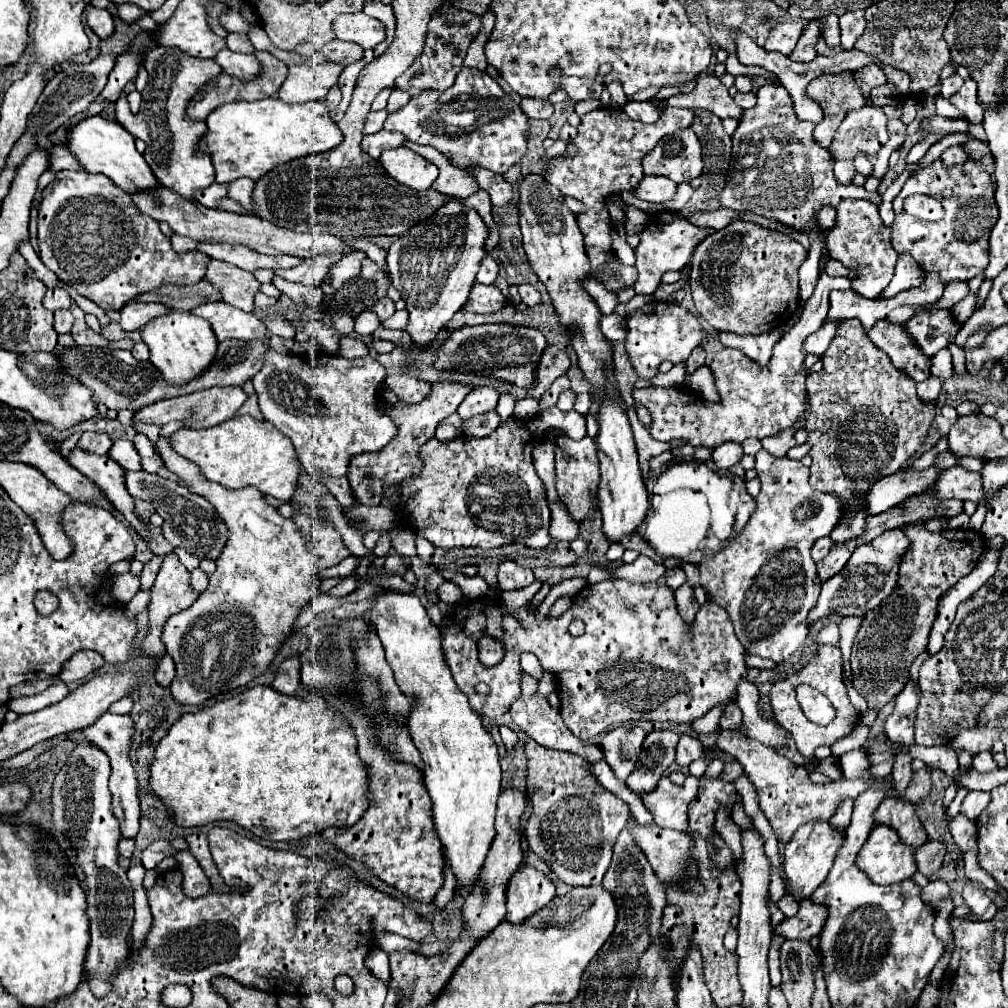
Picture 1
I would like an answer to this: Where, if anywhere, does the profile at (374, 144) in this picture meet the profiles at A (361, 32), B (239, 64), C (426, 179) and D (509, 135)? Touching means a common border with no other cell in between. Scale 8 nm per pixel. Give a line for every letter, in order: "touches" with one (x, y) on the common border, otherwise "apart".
A: apart
B: apart
C: touches (390, 149)
D: touches (396, 131)

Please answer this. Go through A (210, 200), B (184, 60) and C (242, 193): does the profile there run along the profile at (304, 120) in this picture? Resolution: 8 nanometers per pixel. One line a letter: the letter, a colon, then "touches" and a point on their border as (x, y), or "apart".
A: touches (221, 182)
B: touches (213, 167)
C: touches (242, 177)

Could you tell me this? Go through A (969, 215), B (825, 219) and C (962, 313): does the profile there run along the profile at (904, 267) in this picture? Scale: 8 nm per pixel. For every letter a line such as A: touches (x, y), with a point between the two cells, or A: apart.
A: touches (915, 260)
B: apart
C: apart

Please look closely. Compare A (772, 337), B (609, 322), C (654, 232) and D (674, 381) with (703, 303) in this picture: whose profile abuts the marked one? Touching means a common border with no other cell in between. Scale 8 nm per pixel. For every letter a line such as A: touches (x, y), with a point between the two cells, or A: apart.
A: touches (750, 333)
B: apart
C: touches (703, 240)
D: apart

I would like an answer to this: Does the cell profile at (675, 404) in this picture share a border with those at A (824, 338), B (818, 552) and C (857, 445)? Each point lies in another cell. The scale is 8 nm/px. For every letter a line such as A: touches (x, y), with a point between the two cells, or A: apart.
A: touches (808, 335)
B: apart
C: touches (806, 389)

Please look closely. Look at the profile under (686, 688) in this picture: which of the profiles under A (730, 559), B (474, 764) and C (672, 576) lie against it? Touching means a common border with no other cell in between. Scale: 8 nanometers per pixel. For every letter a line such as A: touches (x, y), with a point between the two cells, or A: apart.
A: touches (731, 623)
B: touches (454, 679)
C: touches (668, 585)

